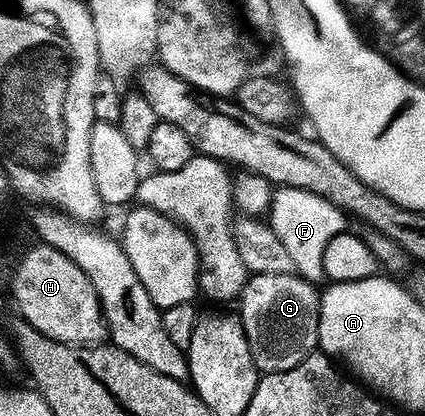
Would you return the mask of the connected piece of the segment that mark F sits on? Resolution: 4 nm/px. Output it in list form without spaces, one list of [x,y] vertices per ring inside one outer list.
[[[276,187],[271,193],[269,223],[281,246],[289,250],[289,258],[293,258],[295,272],[305,280],[319,282],[324,279],[325,246],[338,241],[348,231],[349,220],[340,208],[309,190]]]

